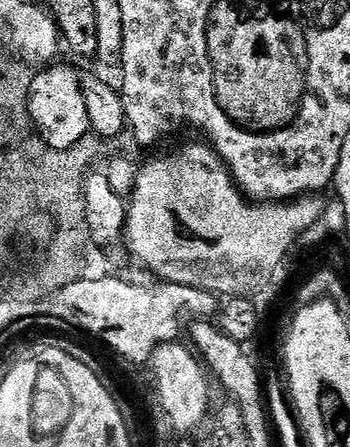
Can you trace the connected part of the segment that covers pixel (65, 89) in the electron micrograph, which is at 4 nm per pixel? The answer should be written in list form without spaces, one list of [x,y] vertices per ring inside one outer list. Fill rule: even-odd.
[[[52,63],[39,71],[29,90],[27,113],[30,123],[39,127],[38,135],[53,150],[69,150],[87,132],[92,131],[86,109],[80,73],[67,64]]]

